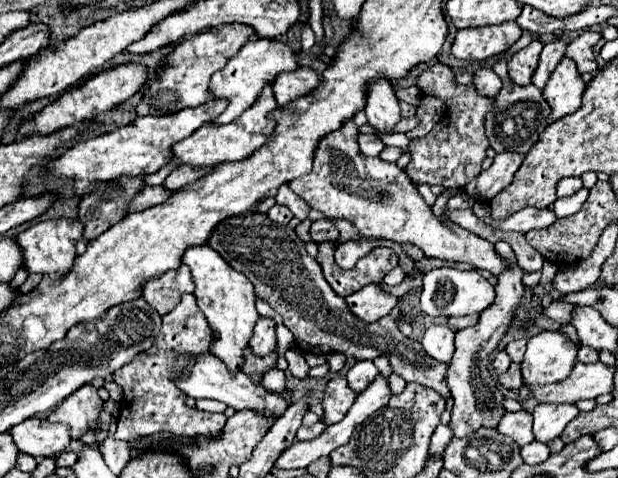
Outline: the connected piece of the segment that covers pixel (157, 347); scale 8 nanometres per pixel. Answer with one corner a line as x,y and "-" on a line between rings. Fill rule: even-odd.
183,295
177,309
167,313
163,317
161,335
157,337
157,343
125,367
121,371
113,373
113,379
117,385
123,387
123,401
117,421
117,439
133,441
137,437
153,435
153,433
173,433
183,437
215,437
225,427
225,415
223,413
209,413
201,411
197,407
187,407
185,399
187,395
175,385
177,377
185,373
189,365
195,363
195,357
207,355
213,343
213,331
205,319
205,315
199,311
195,295

